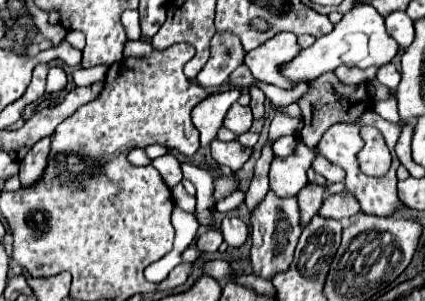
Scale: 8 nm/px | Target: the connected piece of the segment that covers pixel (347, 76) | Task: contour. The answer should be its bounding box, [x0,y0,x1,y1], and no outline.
[335,65,377,85]

